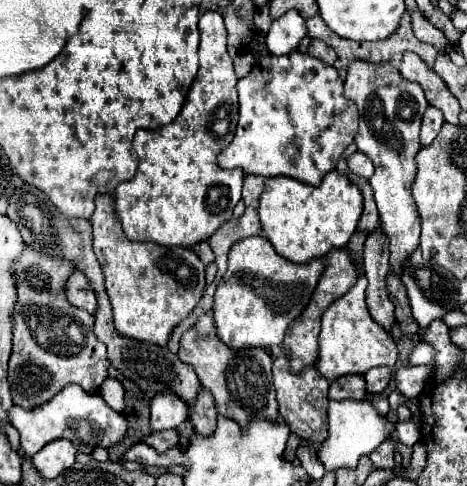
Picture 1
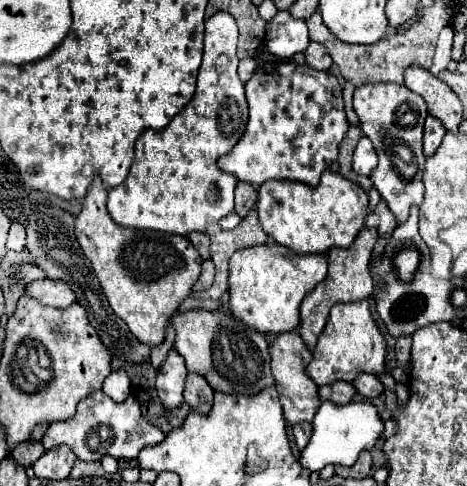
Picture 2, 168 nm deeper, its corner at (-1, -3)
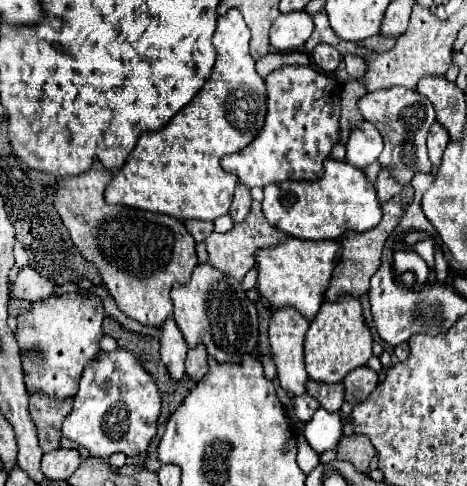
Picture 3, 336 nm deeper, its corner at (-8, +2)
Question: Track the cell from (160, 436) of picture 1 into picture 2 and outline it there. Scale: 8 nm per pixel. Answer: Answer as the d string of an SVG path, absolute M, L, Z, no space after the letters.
M91 395L89 399L81 399L77 405L77 413L71 419L51 423L41 439L45 449L53 449L57 445L67 445L81 461L101 461L103 455L111 457L137 457L145 445L157 445L165 439L165 433L143 419L139 403L135 397L129 397L125 403L115 403L107 395Z

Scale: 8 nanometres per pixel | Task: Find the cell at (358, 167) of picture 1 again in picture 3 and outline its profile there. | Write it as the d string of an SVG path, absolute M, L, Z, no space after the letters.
M362 120L358 126L350 130L346 142L346 162L364 170L368 164L378 160L380 150L382 150L382 136L376 130L376 126L372 126L372 122Z

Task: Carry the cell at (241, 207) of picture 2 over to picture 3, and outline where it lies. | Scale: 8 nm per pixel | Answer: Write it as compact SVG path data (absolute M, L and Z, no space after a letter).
M238 184L236 186L236 192L234 192L234 198L232 198L232 206L230 206L230 216L234 222L242 222L248 212L250 212L250 204L252 204L252 196L250 196L250 190L244 186L244 184Z

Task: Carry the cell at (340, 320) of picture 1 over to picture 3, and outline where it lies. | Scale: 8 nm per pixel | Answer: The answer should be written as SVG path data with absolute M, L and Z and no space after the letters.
M344 294L336 302L324 302L310 322L304 340L304 364L310 380L316 382L342 382L342 378L358 368L364 366L366 360L372 356L372 336L362 316L362 306L358 298Z

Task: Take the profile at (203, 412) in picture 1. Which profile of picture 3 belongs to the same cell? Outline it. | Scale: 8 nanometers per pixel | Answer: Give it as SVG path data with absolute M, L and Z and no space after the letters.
M196 346L196 348L188 350L186 374L196 382L202 378L202 374L206 374L206 356L208 356L208 352L204 350L204 346Z

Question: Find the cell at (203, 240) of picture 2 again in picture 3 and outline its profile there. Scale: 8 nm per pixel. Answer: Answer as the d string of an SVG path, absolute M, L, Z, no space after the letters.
M186 220L184 222L188 232L194 236L196 242L206 240L206 236L210 236L214 232L214 222L202 222L202 220Z

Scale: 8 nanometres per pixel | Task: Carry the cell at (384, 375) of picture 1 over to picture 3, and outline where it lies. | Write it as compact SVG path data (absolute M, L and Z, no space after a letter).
M360 366L360 368L352 370L352 372L348 372L346 378L342 380L342 384L344 384L344 398L346 398L346 402L360 404L376 388L378 374L374 370L370 370L368 366Z

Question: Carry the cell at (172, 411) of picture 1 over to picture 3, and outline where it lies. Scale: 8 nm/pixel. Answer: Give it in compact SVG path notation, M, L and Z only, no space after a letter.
M168 316L164 320L164 326L160 326L160 358L174 380L180 380L184 376L186 352L188 344L184 342L174 318Z

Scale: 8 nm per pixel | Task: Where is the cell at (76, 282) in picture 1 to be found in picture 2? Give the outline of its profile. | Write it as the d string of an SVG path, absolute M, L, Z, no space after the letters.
M39 279L29 283L29 287L25 289L31 297L35 297L37 301L49 305L49 307L57 307L57 309L67 309L69 305L77 303L77 295L73 293L71 285L65 281L53 281L53 279Z

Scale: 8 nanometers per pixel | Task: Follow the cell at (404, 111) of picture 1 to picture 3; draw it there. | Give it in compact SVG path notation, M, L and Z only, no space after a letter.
M388 88L388 90L376 90L368 92L360 100L360 112L364 120L372 122L378 132L384 138L384 150L378 156L380 164L390 168L394 178L402 184L410 182L416 172L432 172L432 164L426 154L426 134L430 126L436 122L436 114L428 98L420 96L416 90L408 88Z

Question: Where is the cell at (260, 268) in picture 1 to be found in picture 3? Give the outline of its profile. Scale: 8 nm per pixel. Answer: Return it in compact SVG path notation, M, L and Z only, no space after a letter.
M288 238L278 246L264 248L256 254L256 268L258 268L258 292L264 296L274 308L280 306L296 306L296 310L312 320L318 308L324 302L324 292L330 284L330 274L338 262L340 244L336 240L300 240Z

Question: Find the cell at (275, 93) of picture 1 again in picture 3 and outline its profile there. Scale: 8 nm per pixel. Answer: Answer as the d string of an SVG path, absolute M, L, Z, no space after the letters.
M282 66L266 76L268 88L268 114L262 134L240 152L222 158L222 168L248 186L250 190L272 182L284 180L318 180L322 174L322 162L330 156L332 146L340 140L338 118L340 118L340 84L328 74L320 74L314 66Z

